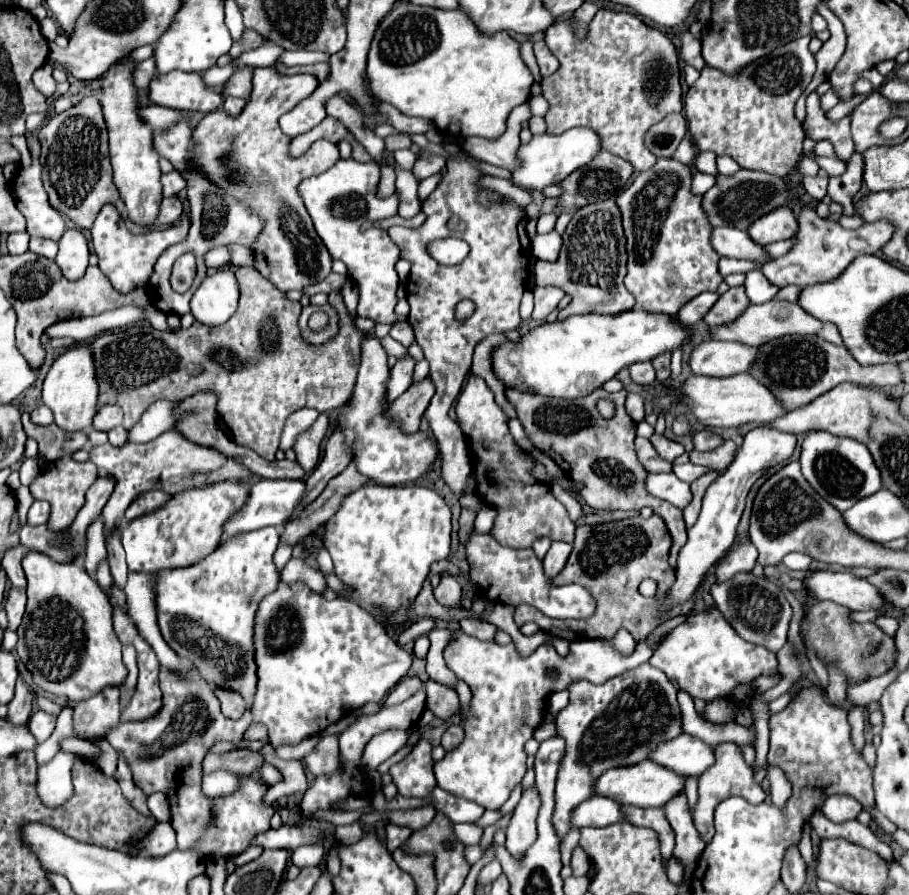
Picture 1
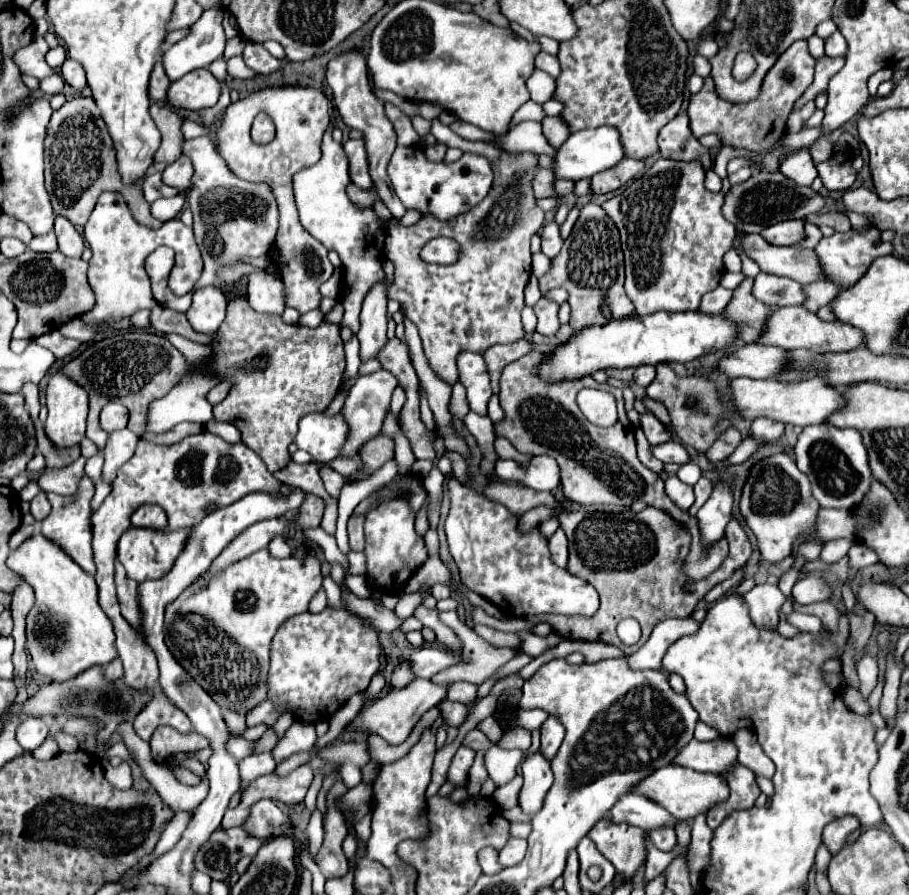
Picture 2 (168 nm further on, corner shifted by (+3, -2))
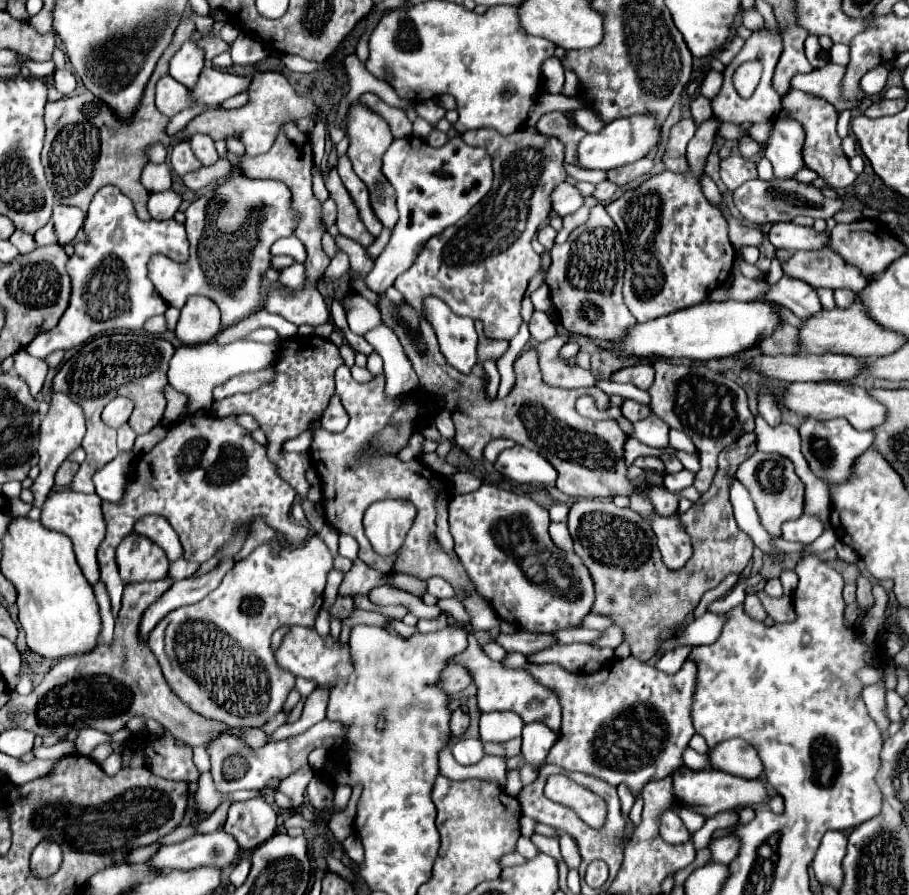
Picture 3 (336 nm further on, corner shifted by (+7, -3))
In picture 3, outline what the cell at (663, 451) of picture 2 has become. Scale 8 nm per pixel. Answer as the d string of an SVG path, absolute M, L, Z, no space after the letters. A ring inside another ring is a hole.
M629 438L627 444L625 444L625 460L627 460L627 464L633 464L639 456L655 456L655 458L659 458L663 454L675 456L675 450L673 448L651 448L647 444L641 444L635 438Z

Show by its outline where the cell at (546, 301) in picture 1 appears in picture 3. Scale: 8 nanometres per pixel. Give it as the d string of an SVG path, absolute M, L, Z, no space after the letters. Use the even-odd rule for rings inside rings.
M535 310L529 320L529 332L531 332L531 338L537 342L545 342L545 340L557 336L555 322L551 320L551 316L545 312L539 312L539 310Z

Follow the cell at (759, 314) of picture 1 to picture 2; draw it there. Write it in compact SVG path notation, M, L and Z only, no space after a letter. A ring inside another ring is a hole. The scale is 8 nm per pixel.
M781 307L779 311L773 311L767 321L767 331L763 333L761 345L777 345L787 351L791 349L809 349L815 355L821 353L837 353L837 351L853 351L861 345L865 345L865 333L849 323L841 321L823 321L817 317L817 313L805 309L805 307Z

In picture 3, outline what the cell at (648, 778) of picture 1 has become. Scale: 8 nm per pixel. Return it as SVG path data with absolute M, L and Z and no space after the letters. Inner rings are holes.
M679 766L671 774L671 784L673 784L673 792L677 796L677 802L681 806L687 806L687 808L695 810L697 814L701 814L705 818L715 816L715 814L725 812L725 810L733 810L733 808L755 806L755 804L759 804L767 798L767 790L759 780L745 780L745 778L731 776L727 772L713 770L713 768L691 770L687 766Z

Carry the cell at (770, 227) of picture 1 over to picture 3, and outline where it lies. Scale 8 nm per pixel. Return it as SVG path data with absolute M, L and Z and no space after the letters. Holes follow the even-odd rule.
M777 222L767 234L769 242L781 250L819 250L827 242L827 232L815 232L813 228L793 222Z

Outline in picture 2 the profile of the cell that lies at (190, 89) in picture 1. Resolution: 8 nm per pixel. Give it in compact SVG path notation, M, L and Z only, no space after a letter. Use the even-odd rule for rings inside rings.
M197 69L191 71L187 77L171 83L167 103L175 109L199 111L205 107L213 107L221 97L221 89L223 83L215 79L209 69Z

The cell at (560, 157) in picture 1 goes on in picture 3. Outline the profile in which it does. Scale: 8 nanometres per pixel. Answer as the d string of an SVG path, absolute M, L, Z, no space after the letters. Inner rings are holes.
M641 114L641 116L631 116L631 118L617 118L611 124L605 124L601 132L587 134L579 142L577 160L587 170L607 172L607 170L619 168L623 164L631 164L647 156L647 152L657 144L657 138L659 138L659 128L651 116Z

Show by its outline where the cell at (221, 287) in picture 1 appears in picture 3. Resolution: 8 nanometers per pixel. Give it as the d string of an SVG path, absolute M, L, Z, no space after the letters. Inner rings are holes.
M189 296L187 304L181 308L175 334L183 344L201 344L215 338L219 326L217 304L205 296Z

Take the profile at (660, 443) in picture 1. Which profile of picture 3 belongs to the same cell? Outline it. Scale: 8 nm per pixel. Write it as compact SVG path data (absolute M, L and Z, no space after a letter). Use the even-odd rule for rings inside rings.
M625 400L623 406L621 406L621 410L623 410L623 416L625 416L629 422L645 420L645 418L649 418L649 414L651 414L651 408L649 408L649 406L637 404L637 402L633 402L633 400Z

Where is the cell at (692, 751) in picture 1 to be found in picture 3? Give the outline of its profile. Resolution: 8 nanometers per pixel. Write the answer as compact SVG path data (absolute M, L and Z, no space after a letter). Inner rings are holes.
M731 738L719 742L709 750L709 766L715 770L723 770L733 776L757 778L763 772L763 764L751 744L741 738Z

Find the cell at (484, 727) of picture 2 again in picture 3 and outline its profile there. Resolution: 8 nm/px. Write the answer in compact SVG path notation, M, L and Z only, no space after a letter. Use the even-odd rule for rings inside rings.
M461 708L453 710L453 714L451 714L451 724L449 724L449 726L451 726L451 734L453 734L453 736L461 736L469 727L469 714L463 712Z

